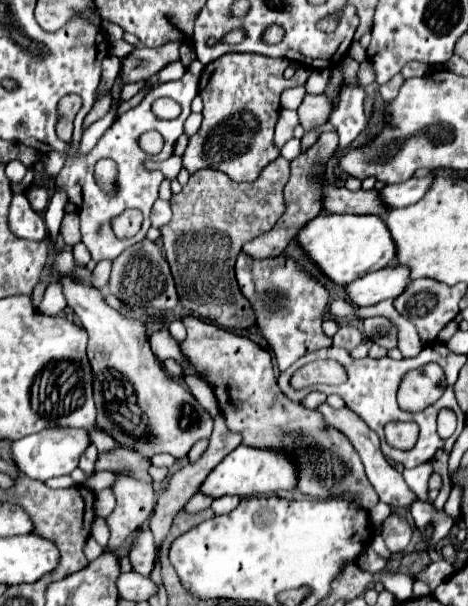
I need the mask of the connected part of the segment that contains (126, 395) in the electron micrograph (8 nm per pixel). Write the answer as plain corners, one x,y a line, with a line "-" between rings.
63,278
61,284
69,308
89,332
87,358
93,370
97,426
103,426
103,432
121,446
147,458
169,452
181,460
197,440
209,438
213,432
213,418
179,380
163,372
149,348
145,322
121,316
115,308
105,304
101,292
93,286
73,282
71,278

